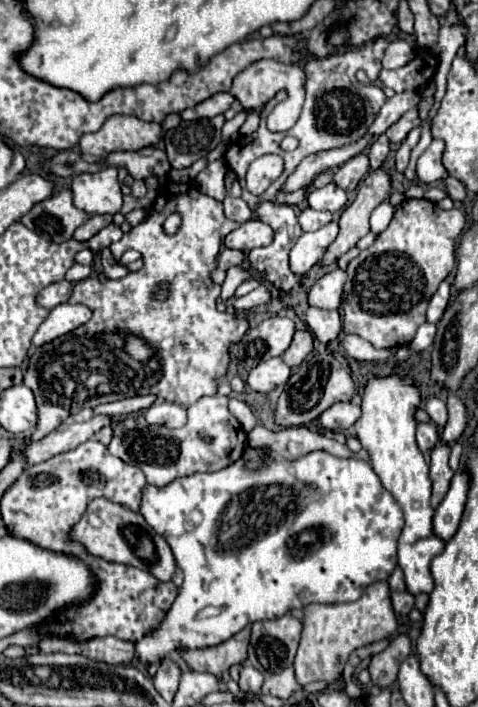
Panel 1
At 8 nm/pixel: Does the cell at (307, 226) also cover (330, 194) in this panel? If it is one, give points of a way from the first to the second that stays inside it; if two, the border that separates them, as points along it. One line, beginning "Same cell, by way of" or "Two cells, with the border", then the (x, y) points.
Two cells, with the border (305, 205), (307, 207), (313, 208), (314, 210), (331, 212), (335, 215)

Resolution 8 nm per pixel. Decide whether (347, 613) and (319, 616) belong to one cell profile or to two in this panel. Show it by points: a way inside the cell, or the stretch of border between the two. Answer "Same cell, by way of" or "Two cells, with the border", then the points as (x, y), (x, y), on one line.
Same cell, by way of (332, 612)

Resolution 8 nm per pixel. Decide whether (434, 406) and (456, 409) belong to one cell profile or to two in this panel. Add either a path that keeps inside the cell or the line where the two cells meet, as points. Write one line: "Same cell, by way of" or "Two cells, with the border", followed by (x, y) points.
Two cells, with the border (442, 430), (445, 428), (448, 419), (447, 401), (445, 398)

